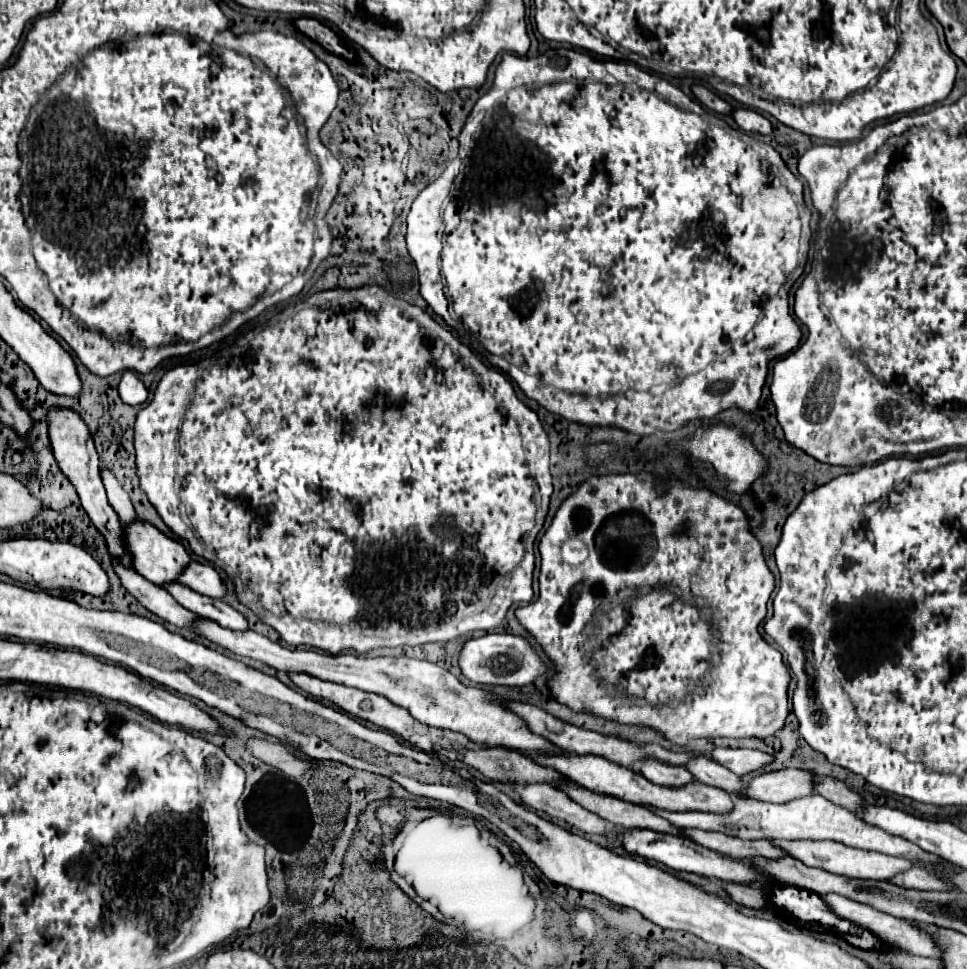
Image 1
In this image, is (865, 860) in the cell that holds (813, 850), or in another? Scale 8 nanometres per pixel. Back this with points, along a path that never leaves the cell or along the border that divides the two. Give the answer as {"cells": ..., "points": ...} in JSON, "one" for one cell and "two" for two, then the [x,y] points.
{"cells":"one","points":[[839,860]]}

